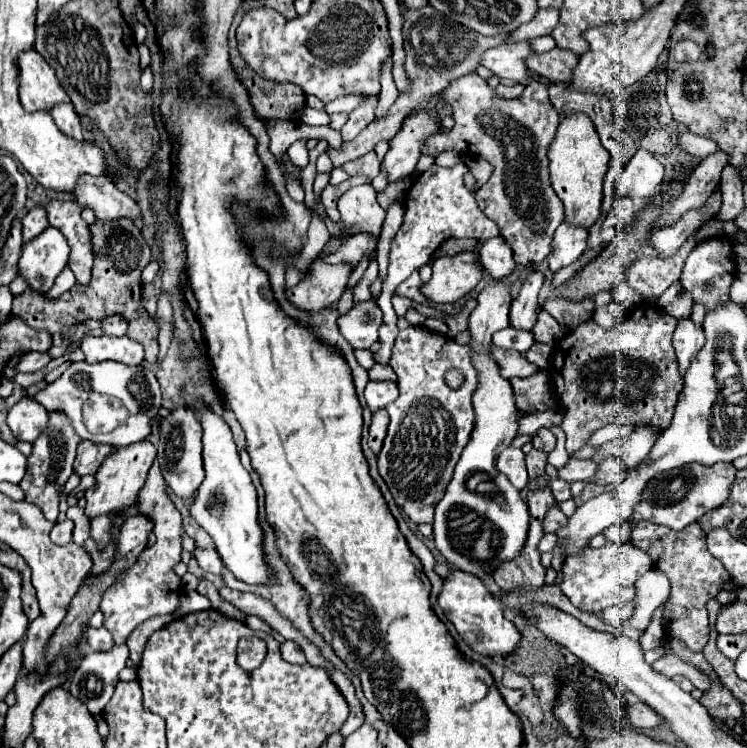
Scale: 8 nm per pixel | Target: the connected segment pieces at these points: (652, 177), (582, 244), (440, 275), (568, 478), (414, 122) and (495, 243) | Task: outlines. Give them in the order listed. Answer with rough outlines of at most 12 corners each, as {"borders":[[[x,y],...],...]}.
{"borders":[[[639,148],[617,178],[617,196],[649,198],[663,166]],[[569,228],[555,230],[549,270],[577,262],[587,248],[587,232]],[[475,250],[437,258],[429,300],[457,302],[483,280]],[[569,458],[557,476],[567,484],[587,482],[595,462]],[[435,112],[411,114],[381,168],[389,182],[413,174],[421,142],[439,130]],[[501,236],[479,248],[481,264],[493,280],[515,270],[513,252]]]}

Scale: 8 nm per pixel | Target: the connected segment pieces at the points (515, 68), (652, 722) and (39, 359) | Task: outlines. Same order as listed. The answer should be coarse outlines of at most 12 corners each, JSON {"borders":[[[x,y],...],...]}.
{"borders":[[[529,42],[485,50],[481,66],[529,84]],[[643,702],[629,704],[627,720],[635,728],[657,728],[665,724]],[[49,352],[25,354],[19,372],[37,372],[49,364]]]}

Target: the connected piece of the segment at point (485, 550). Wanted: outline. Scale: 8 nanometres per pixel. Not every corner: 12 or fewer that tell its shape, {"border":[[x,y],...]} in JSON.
{"border":[[507,282],[469,316],[475,426],[435,508],[433,538],[463,572],[521,556],[527,500],[495,460],[517,436],[491,358]]}

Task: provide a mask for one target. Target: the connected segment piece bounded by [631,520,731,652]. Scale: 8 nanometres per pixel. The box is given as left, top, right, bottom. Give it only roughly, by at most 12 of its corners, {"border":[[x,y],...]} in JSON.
{"border":[[635,522],[631,542],[671,580],[667,638],[701,652],[707,600],[731,580],[697,522]]}

